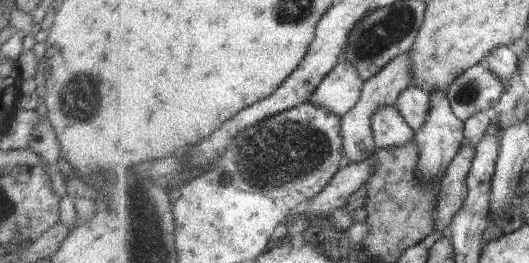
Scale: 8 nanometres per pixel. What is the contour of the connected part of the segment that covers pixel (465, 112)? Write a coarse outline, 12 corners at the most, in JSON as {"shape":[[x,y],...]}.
{"shape":[[477,65],[446,94],[466,123],[493,113],[505,82]]}

